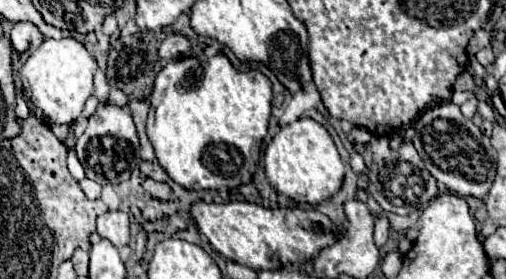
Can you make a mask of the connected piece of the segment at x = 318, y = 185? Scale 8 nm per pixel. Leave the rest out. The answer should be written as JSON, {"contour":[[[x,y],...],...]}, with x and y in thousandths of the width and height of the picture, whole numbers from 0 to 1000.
{"contour":[[[587,427],[555,455],[555,470],[536,498],[520,556],[528,649],[587,728],[626,735],[638,713],[662,699],[678,656],[678,577],[666,548],[666,527],[650,484],[650,470],[619,427]]]}

